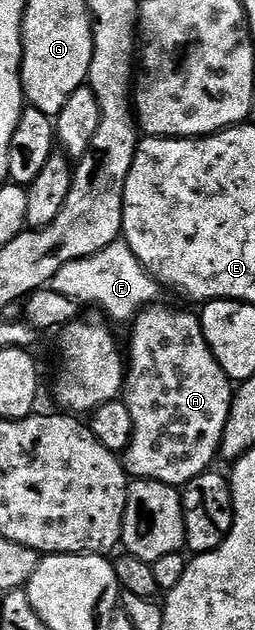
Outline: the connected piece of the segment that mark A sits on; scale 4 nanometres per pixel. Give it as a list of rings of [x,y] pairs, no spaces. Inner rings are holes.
[[[151,305],[143,307],[134,317],[130,331],[130,355],[128,351],[128,366],[124,371],[124,402],[128,405],[128,413],[132,417],[132,433],[130,434],[130,444],[126,446],[124,452],[124,466],[134,479],[151,479],[167,483],[169,487],[181,488],[188,481],[192,481],[200,473],[211,470],[210,463],[219,454],[222,445],[222,434],[226,428],[226,422],[230,416],[230,404],[234,401],[235,388],[232,380],[226,376],[224,369],[216,361],[212,349],[206,344],[206,338],[202,332],[202,320],[197,314],[190,311],[177,311],[174,307],[158,307]]]

